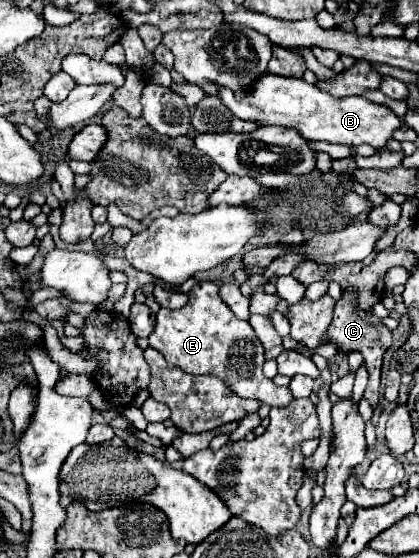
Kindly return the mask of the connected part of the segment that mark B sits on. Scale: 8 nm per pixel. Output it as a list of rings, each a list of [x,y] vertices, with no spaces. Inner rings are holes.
[[[262,74],[238,100],[228,88],[218,88],[216,98],[242,120],[256,120],[264,126],[284,126],[302,132],[306,140],[326,140],[348,146],[370,144],[376,150],[392,138],[392,132],[400,128],[402,120],[386,106],[374,104],[362,96],[334,98],[316,84],[308,84],[302,78],[284,78],[278,74]]]

